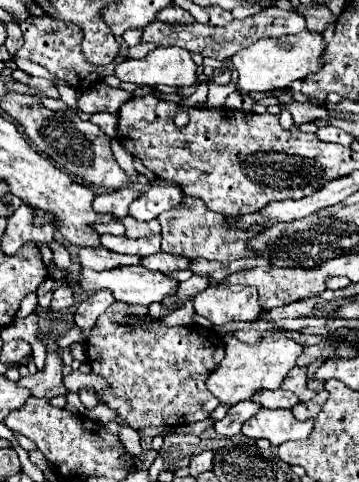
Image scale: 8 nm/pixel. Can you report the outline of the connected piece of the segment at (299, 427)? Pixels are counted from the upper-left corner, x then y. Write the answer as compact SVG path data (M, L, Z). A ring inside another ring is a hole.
M262 409L242 425L244 435L252 439L268 439L272 445L280 445L290 439L304 439L312 429L314 419L298 421L292 415L292 409Z

